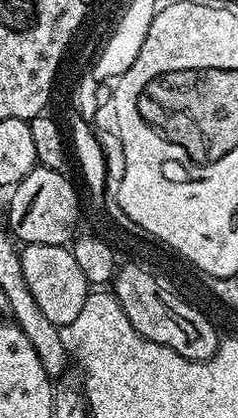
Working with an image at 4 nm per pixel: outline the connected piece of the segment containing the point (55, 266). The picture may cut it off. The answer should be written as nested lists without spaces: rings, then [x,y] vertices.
[[[33,243],[23,245],[19,249],[21,272],[25,274],[25,283],[29,283],[29,291],[37,307],[41,307],[45,319],[60,327],[73,323],[89,292],[88,281],[77,267],[72,250],[67,245],[50,245],[49,243]]]

